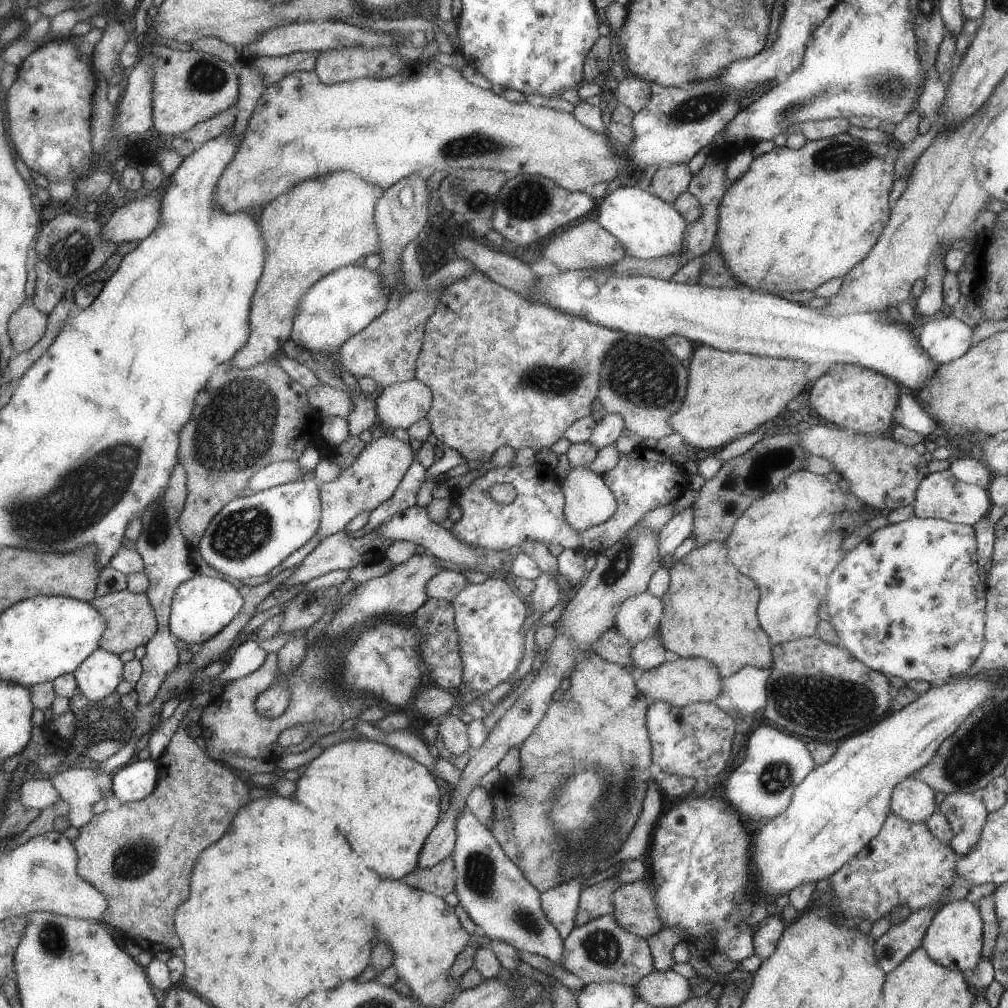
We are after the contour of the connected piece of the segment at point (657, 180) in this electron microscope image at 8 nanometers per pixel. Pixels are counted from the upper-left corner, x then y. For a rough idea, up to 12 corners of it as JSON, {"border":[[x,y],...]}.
{"border":[[686,164],[659,166],[648,192],[669,204],[687,190]]}

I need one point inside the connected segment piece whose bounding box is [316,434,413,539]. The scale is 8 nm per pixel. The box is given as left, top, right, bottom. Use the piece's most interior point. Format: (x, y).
(373, 477)

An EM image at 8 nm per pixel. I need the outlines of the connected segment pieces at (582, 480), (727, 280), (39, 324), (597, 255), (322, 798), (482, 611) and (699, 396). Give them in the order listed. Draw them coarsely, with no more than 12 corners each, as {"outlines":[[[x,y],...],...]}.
{"outlines":[[[586,466],[561,480],[564,516],[575,530],[605,522],[615,498]],[[716,248],[701,257],[697,283],[704,287],[741,286]],[[25,303],[9,323],[16,354],[31,350],[48,315]],[[588,219],[551,237],[540,254],[560,271],[604,268],[623,245]],[[325,747],[293,800],[343,824],[359,872],[400,879],[439,818],[425,766]],[[491,574],[450,600],[462,682],[485,692],[523,656],[523,602]],[[697,345],[669,424],[701,455],[775,418],[805,362]]]}

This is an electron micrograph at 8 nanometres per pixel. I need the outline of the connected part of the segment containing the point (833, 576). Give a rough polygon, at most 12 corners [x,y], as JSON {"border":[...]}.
{"border":[[915,514],[830,572],[839,646],[934,686],[985,646],[972,526]]}

